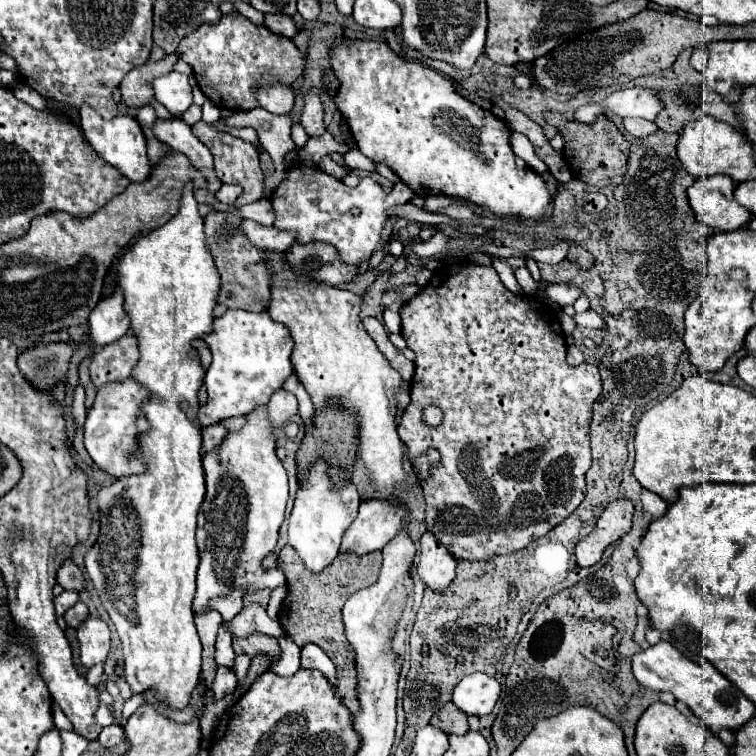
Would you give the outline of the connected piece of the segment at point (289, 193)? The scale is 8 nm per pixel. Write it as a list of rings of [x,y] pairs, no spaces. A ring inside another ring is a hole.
[[[296,165],[288,171],[288,177],[278,185],[278,189],[272,195],[272,205],[276,209],[276,227],[296,231],[298,243],[312,243],[322,241],[330,243],[338,249],[344,263],[360,265],[364,259],[370,259],[378,241],[380,231],[384,227],[384,221],[388,219],[386,209],[398,207],[408,203],[414,197],[412,189],[398,181],[390,193],[384,193],[382,187],[370,179],[360,179],[358,187],[346,187],[340,179],[326,175],[324,171],[316,167]],[[360,207],[360,215],[352,215],[350,209]]]

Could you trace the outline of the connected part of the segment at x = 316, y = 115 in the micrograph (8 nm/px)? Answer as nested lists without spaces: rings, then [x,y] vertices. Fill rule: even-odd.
[[[310,93],[306,97],[306,107],[302,113],[302,126],[309,137],[320,137],[325,133],[326,126],[323,122],[324,109],[322,109],[322,101],[318,99],[316,93]]]

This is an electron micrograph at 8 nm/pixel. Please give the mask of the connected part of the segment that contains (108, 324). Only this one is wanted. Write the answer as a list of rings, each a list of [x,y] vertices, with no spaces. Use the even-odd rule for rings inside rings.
[[[120,287],[110,295],[104,297],[90,315],[90,337],[94,339],[96,347],[104,347],[108,343],[118,341],[130,329],[128,313],[124,313],[124,293]]]

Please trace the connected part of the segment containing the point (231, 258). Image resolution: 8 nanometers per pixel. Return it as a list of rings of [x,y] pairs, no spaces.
[[[210,211],[204,217],[206,245],[220,273],[218,303],[246,311],[266,311],[270,303],[270,271],[264,263],[262,253],[248,241],[244,231],[240,229],[240,221],[242,215],[238,215],[236,211],[228,211],[228,213]]]

